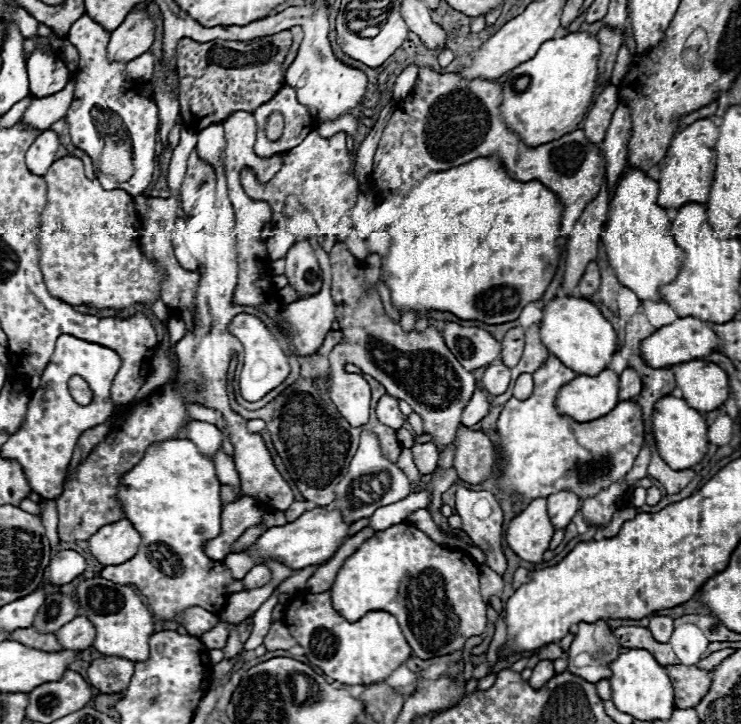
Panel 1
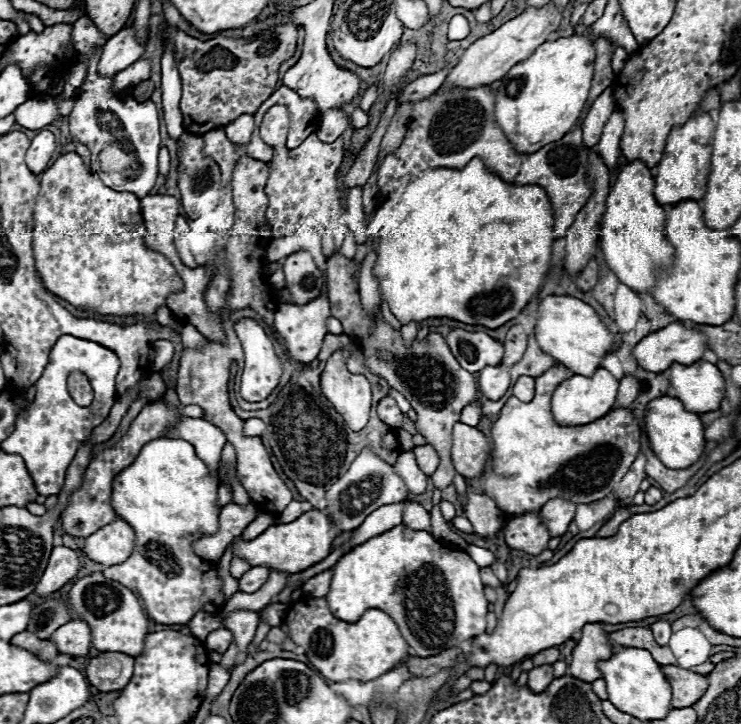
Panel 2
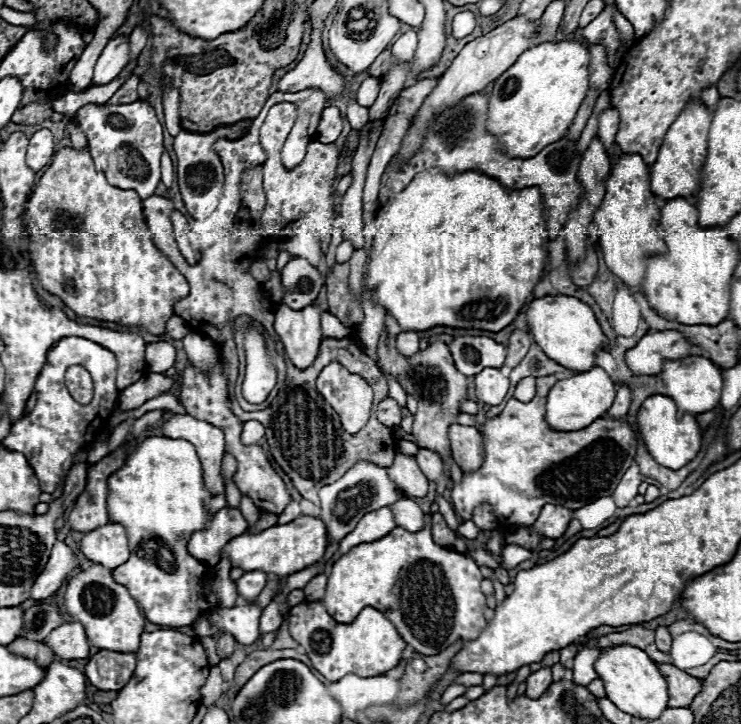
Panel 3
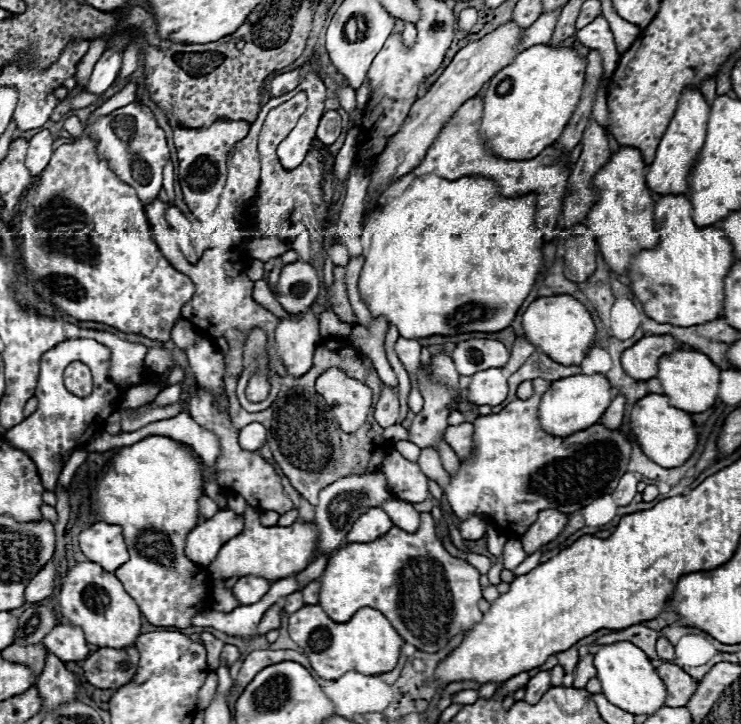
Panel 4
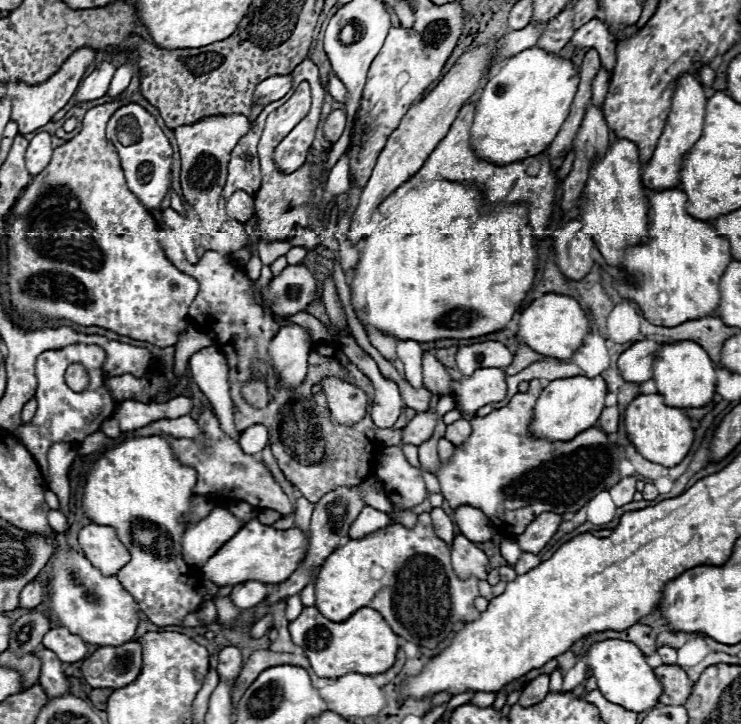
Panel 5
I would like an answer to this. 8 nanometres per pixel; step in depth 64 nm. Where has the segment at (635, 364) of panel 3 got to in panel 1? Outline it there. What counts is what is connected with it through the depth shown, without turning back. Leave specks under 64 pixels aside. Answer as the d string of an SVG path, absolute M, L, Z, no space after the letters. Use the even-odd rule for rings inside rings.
M688 316L688 318L676 320L670 326L658 328L650 338L646 338L642 342L640 352L642 352L642 358L648 360L650 366L666 368L672 364L684 364L684 362L696 360L700 356L706 356L706 354L718 350L718 346L720 346L720 338L718 338L718 334L714 334L714 330L710 330L710 324L700 318Z

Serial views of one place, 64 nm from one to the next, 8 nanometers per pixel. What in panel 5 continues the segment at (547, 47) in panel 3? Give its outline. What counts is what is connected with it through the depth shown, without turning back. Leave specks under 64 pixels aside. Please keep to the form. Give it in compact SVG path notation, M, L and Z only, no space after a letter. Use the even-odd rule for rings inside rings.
M538 46L512 56L488 80L478 100L472 124L472 146L476 154L496 164L510 164L544 152L568 118L576 90L578 68L570 58L550 54Z

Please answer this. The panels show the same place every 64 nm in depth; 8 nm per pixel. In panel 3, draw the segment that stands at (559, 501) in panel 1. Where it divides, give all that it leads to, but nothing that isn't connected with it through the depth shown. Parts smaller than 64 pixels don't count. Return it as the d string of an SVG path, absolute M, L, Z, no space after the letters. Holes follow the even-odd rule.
M546 504L538 520L534 522L534 530L544 538L560 538L566 532L570 520L572 520L572 510L566 510L564 506L556 504Z

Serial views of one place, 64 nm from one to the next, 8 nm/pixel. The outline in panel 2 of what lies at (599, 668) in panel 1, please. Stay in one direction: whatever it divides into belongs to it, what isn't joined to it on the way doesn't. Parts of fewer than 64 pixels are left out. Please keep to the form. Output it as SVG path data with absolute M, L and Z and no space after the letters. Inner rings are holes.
M586 624L582 628L582 636L572 650L570 674L584 682L594 682L602 678L598 670L598 662L606 660L614 654L614 646L608 642L608 634L602 630L602 624Z

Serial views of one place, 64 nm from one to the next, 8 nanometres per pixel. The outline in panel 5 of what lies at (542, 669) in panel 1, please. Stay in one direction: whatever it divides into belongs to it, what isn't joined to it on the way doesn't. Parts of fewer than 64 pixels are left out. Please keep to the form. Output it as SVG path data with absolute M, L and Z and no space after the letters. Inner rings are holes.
M540 674L538 678L530 680L524 688L522 688L522 696L518 700L520 706L534 706L538 702L542 702L542 698L548 694L548 674Z

